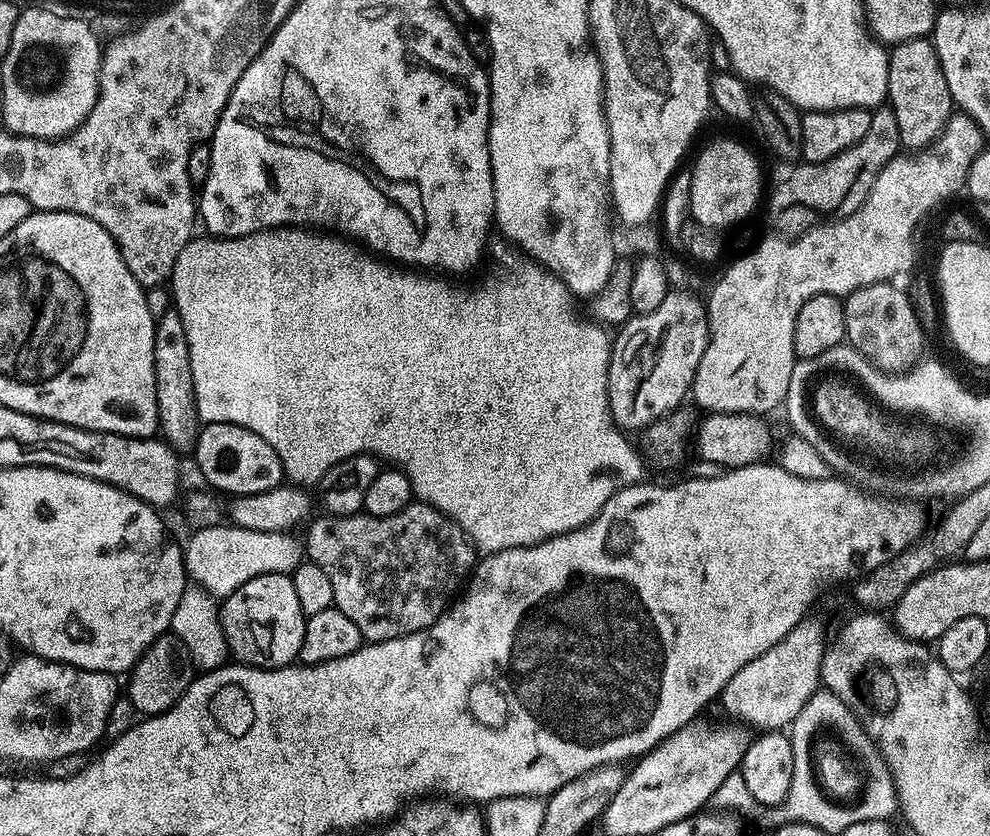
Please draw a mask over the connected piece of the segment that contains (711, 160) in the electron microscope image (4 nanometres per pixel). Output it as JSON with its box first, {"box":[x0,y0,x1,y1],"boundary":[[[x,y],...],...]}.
{"box":[690,140,760,228],"boundary":[[[716,140],[697,154],[696,165],[691,165],[690,171],[690,210],[702,227],[732,228],[755,210],[760,200],[760,164],[746,145],[736,140]]]}

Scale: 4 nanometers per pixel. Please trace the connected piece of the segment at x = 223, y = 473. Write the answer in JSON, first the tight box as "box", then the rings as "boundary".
{"box":[195,424,285,497],"boundary":[[[204,424],[196,438],[195,456],[201,474],[213,484],[209,485],[220,494],[232,492],[233,497],[258,494],[262,490],[280,487],[285,479],[284,467],[280,464],[278,454],[274,454],[270,445],[262,438],[258,438],[258,434],[254,434],[254,430],[244,428],[241,424]]]}

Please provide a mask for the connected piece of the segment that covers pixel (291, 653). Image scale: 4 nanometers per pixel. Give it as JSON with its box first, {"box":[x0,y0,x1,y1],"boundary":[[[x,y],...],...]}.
{"box":[219,575,306,668],"boundary":[[[291,575],[250,578],[250,582],[242,582],[238,590],[223,597],[219,609],[229,653],[239,663],[253,668],[286,668],[299,657],[306,617],[302,606],[298,606]]]}

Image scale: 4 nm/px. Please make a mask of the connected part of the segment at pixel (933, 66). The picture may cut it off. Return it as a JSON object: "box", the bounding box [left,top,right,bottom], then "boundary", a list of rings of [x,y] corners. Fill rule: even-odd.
{"box":[888,37,954,151],"boundary":[[[925,37],[895,45],[888,58],[888,106],[894,110],[901,147],[923,151],[941,135],[954,114],[950,88],[938,62],[936,48]]]}

